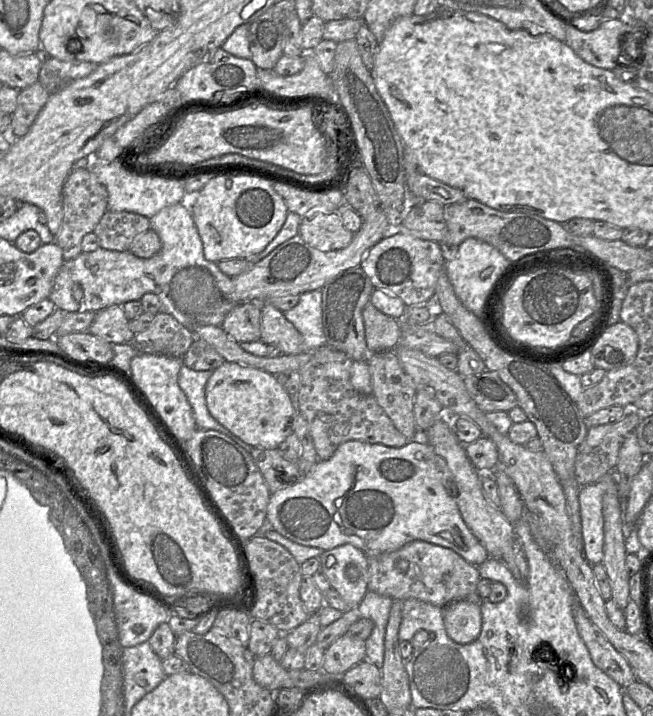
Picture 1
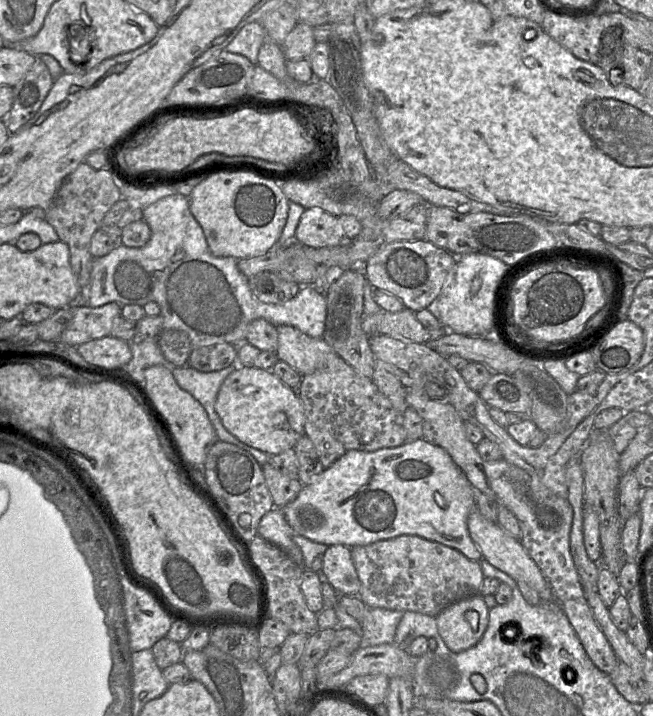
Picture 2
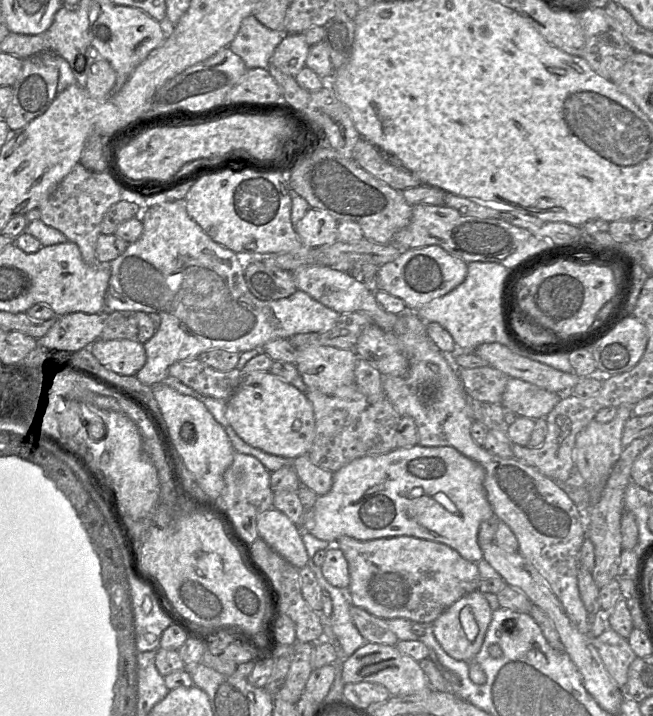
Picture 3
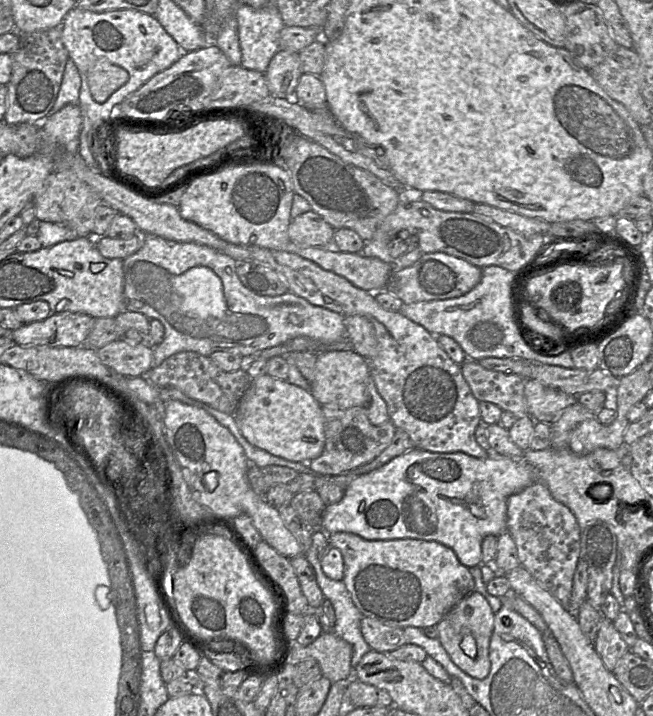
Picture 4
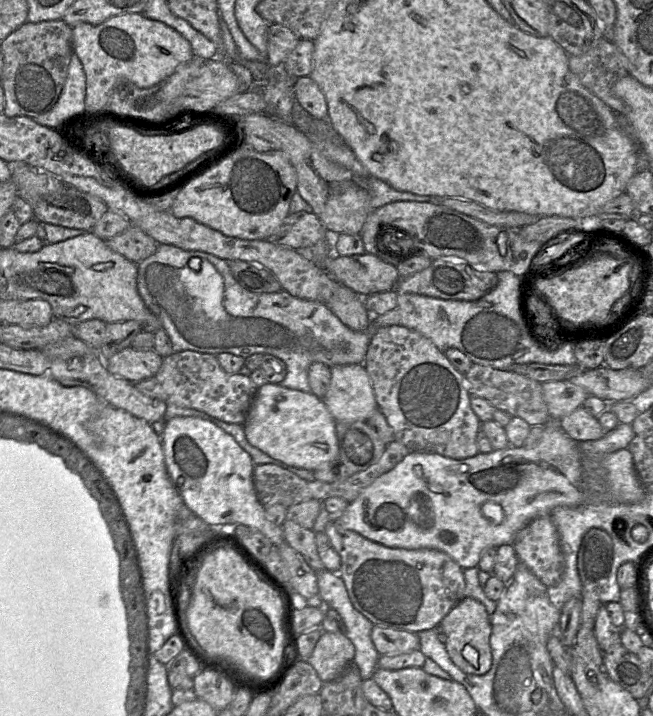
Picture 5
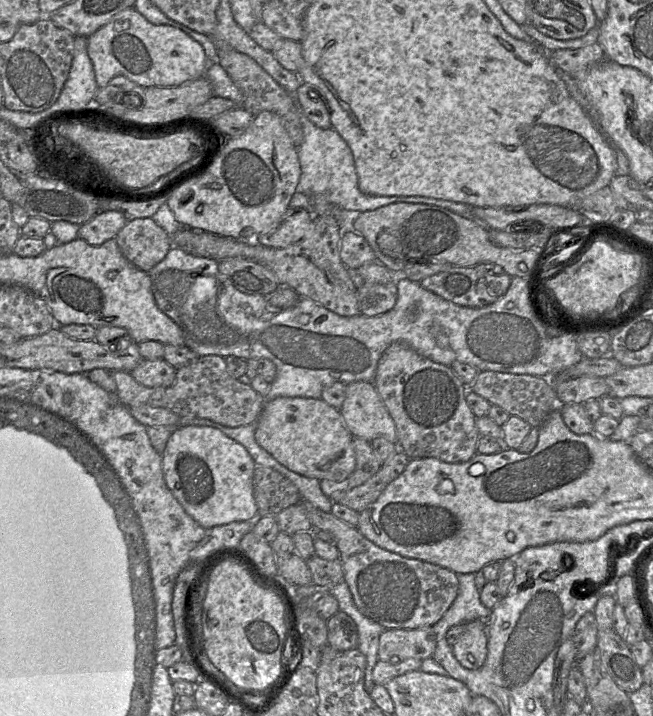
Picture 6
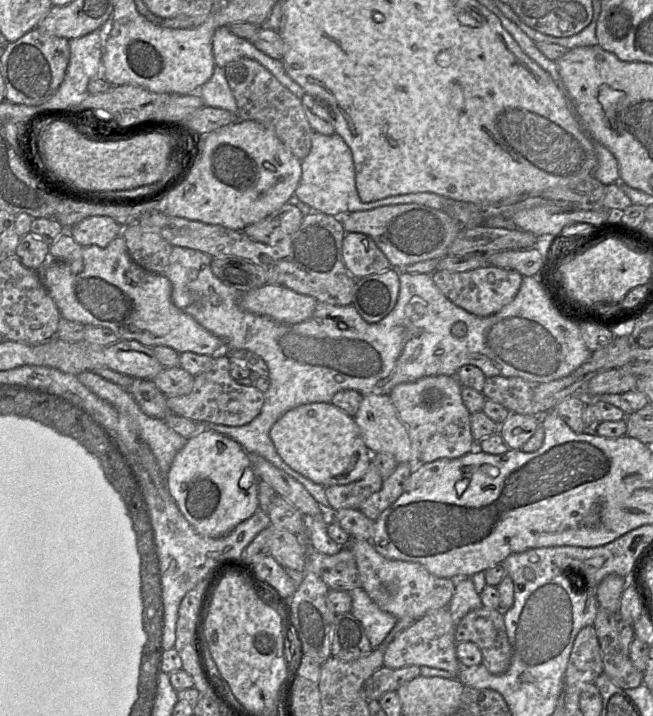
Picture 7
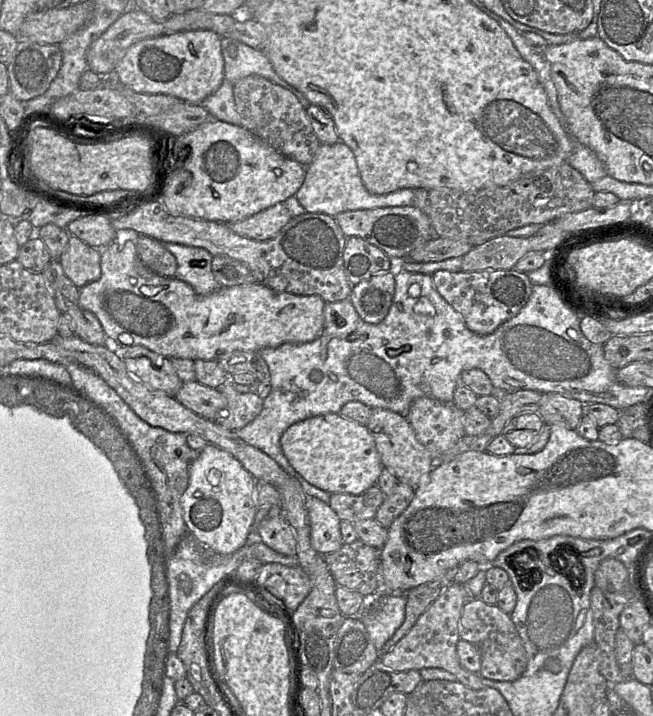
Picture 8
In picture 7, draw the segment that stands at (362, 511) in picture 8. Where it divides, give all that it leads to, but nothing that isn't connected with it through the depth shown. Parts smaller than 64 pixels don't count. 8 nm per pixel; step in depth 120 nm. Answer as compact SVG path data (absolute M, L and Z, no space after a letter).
M371 462L366 474L358 481L346 485L333 485L325 488L332 511L358 509L372 494L382 488L383 479L377 467Z

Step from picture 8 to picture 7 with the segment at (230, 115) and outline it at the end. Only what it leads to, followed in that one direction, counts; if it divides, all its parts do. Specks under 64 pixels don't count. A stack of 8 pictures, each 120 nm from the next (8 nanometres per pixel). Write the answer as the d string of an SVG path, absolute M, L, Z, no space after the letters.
M216 66L211 78L197 92L205 106L225 109L233 114L238 113L237 102L228 85L224 68Z

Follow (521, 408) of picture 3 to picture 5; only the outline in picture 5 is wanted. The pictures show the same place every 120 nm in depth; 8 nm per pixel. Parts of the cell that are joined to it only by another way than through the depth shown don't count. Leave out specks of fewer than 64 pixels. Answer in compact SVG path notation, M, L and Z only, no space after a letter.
M570 380L545 382L542 384L544 401L552 421L559 421L582 406L589 393Z

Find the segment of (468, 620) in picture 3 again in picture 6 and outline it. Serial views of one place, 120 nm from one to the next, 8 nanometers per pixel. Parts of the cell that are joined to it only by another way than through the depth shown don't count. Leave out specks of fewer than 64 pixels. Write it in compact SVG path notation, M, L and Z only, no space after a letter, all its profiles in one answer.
M473 620L464 624L464 630L452 645L457 661L466 669L478 669L487 658L486 620Z

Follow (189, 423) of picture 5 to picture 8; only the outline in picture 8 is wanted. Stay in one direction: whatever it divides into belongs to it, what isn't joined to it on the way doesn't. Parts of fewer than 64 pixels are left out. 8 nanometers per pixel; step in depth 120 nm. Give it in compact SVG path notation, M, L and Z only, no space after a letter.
M208 443L191 464L189 485L181 497L188 531L204 546L219 554L232 554L243 547L258 510L256 480L229 452Z

